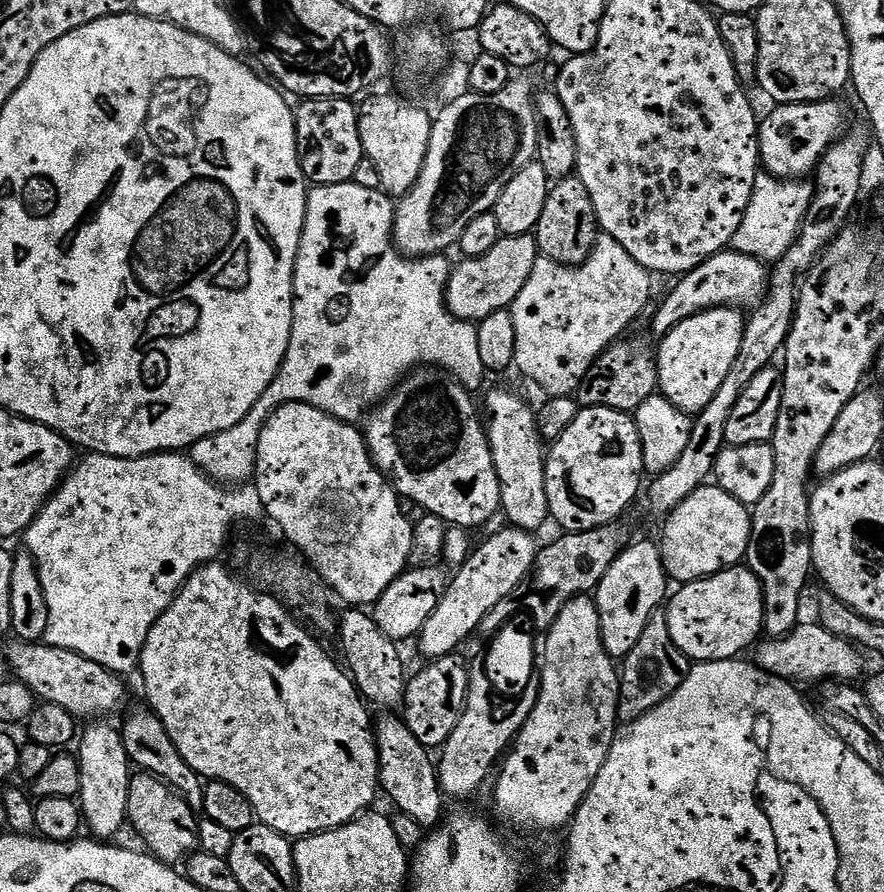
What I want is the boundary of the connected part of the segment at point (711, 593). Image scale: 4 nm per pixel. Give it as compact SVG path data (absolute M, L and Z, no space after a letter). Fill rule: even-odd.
M750 567L725 568L717 576L683 585L679 591L667 601L666 627L671 643L690 661L734 660L761 639L765 631L764 590Z

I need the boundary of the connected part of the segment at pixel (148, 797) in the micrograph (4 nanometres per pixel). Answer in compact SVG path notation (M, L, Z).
M135 773L131 780L130 798L127 802L129 825L142 836L150 848L149 853L161 863L169 866L179 865L179 861L198 846L199 817L183 796L159 781L151 773Z

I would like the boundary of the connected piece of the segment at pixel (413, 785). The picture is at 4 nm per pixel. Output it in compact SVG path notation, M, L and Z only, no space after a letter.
M384 714L375 729L376 743L380 749L380 779L386 785L392 800L412 820L428 828L440 820L446 796L440 788L437 765L428 757L429 749L420 743L414 732L403 720L395 720L395 715Z

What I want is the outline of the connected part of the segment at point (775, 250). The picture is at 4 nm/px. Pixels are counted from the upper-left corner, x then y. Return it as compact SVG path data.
M808 182L768 183L772 184L757 183L750 198L750 206L742 218L742 226L738 226L730 248L731 251L753 256L756 260L777 262L783 259L800 237L800 230L814 199L814 188Z

